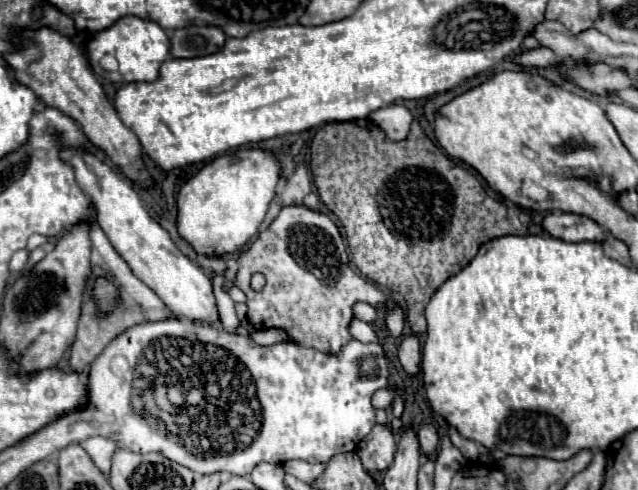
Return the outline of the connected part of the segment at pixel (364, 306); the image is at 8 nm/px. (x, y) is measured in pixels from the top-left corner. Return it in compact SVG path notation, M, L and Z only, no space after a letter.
M355 303L353 306L353 312L355 318L369 324L375 324L379 319L376 310L367 303Z

